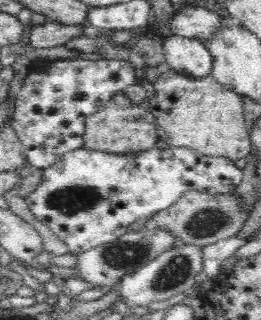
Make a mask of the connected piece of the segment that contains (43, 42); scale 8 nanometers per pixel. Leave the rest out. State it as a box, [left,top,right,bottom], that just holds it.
[29,20,83,49]

